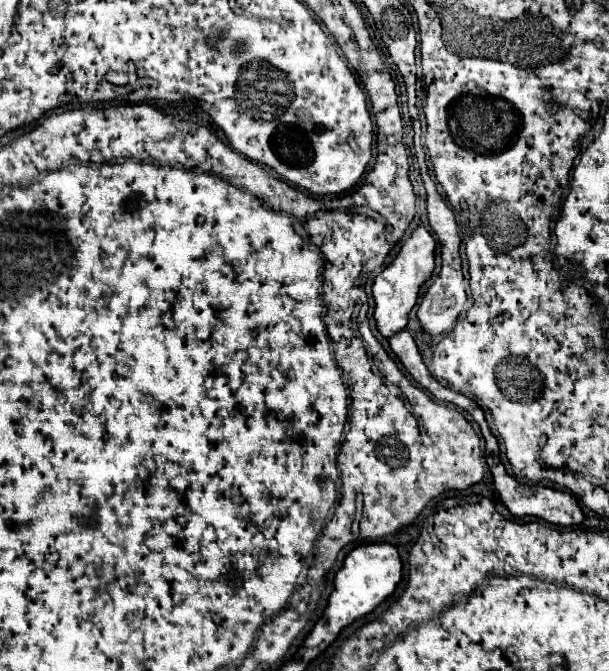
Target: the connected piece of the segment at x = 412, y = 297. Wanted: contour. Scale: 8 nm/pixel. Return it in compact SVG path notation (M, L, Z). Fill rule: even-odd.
M420 224L410 234L410 238L402 244L402 248L396 254L396 258L392 260L392 264L388 264L374 278L374 284L372 284L372 296L374 296L374 302L376 302L374 318L376 318L376 328L378 328L378 332L384 338L388 338L394 332L406 328L406 324L408 324L408 312L416 304L418 290L430 278L430 274L434 270L434 248L436 248L436 242L434 242L432 234L428 232L428 228L424 228Z

